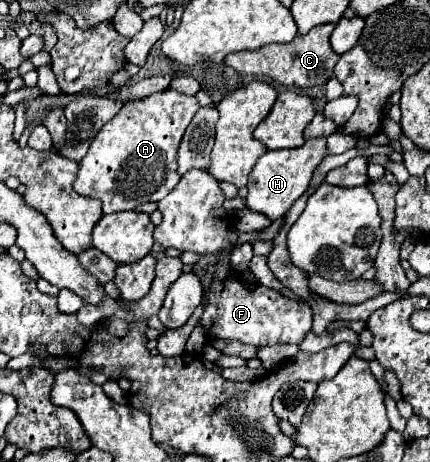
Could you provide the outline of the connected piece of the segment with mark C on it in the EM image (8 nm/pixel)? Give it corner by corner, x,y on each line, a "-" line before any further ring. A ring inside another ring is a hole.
334,23
318,25
308,35
296,35
294,41
284,45
266,45
258,51
244,51
226,57
226,65
236,69
240,75
254,75
254,77
270,77
272,81
296,89
306,91
316,85
324,85
328,79
334,77
334,67
338,63
338,53
330,47
330,35
334,31

